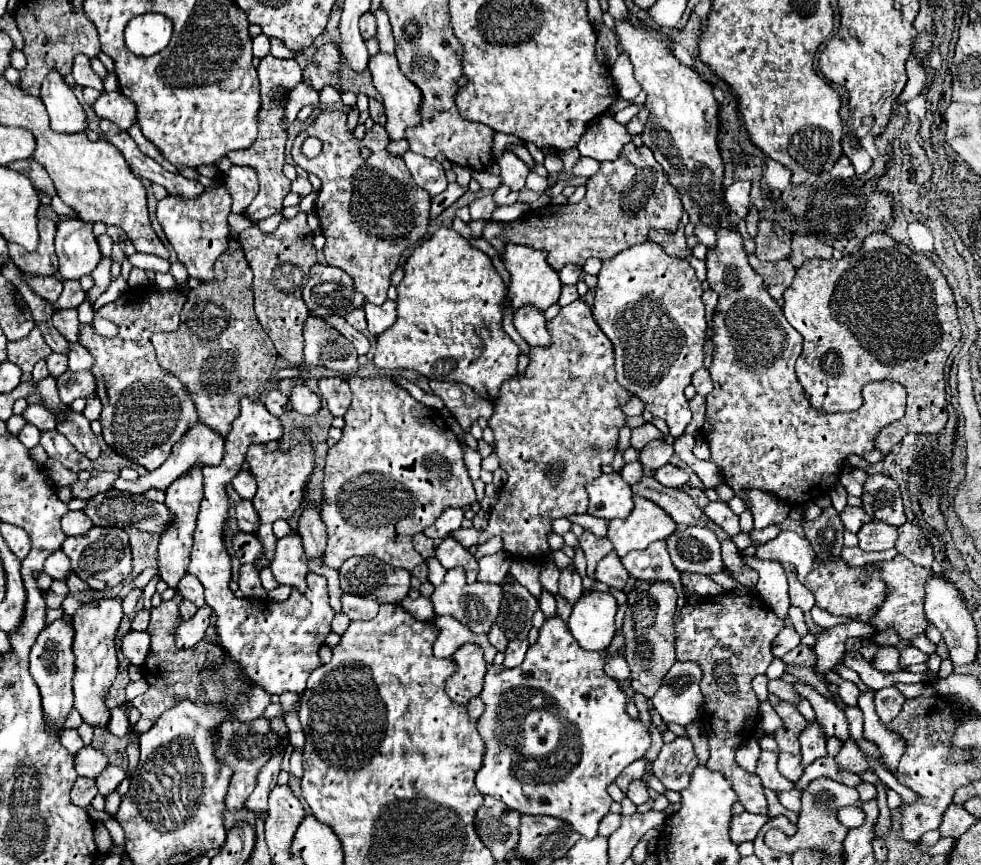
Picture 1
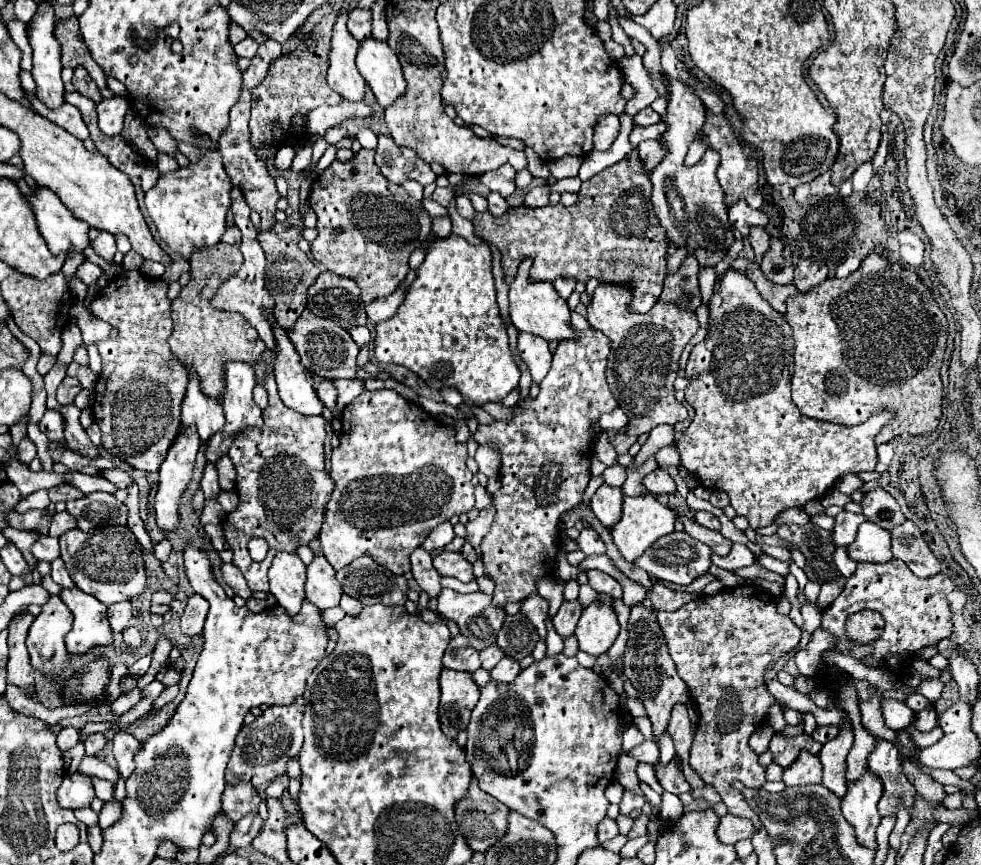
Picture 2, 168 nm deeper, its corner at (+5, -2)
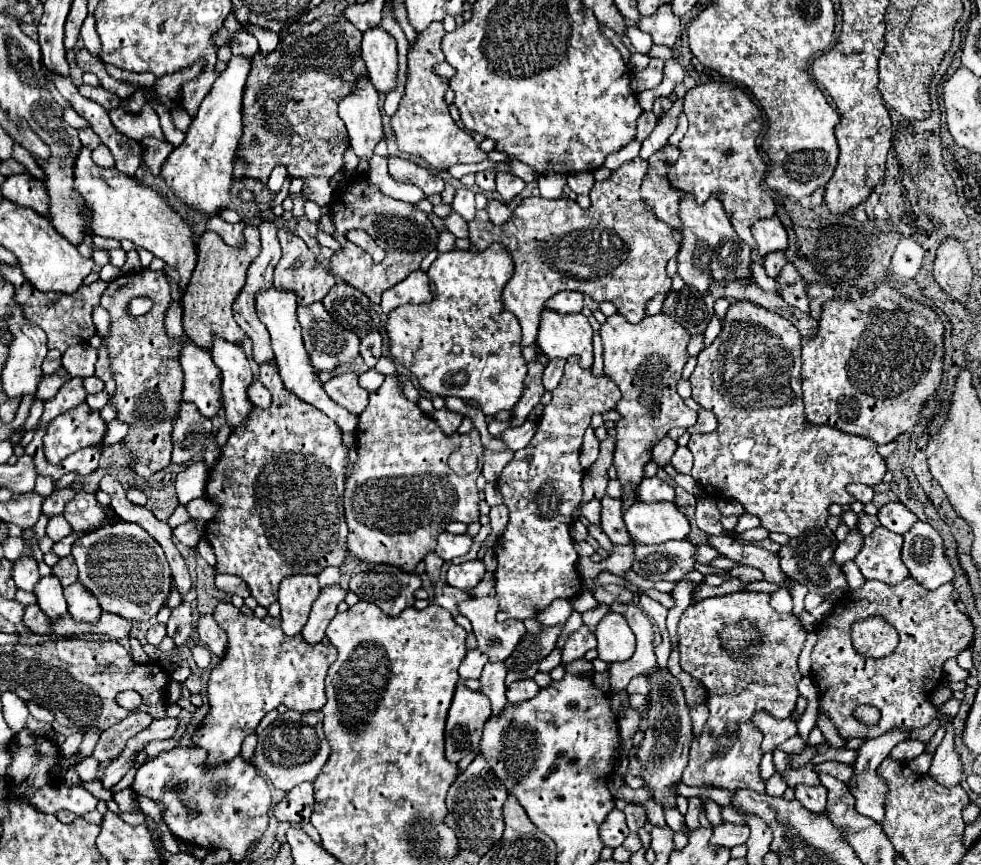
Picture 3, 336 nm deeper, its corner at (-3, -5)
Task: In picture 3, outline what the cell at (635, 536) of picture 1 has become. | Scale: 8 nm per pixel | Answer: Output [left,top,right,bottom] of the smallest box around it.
[624,502,690,544]

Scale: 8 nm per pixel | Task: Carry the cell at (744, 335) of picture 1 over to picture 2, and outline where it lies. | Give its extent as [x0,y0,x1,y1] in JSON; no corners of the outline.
[676,269,892,529]

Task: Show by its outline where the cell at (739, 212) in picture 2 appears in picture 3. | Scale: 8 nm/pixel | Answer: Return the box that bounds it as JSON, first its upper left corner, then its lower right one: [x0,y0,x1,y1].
[752,216,788,256]

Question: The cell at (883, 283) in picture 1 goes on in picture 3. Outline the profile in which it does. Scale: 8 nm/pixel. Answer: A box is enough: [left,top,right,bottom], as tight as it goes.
[802,282,944,444]

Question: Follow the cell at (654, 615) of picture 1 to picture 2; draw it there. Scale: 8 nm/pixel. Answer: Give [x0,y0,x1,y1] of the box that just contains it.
[624,605,690,739]

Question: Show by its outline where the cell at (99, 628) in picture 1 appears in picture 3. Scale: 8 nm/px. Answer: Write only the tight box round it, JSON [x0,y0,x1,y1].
[64,582,102,622]

